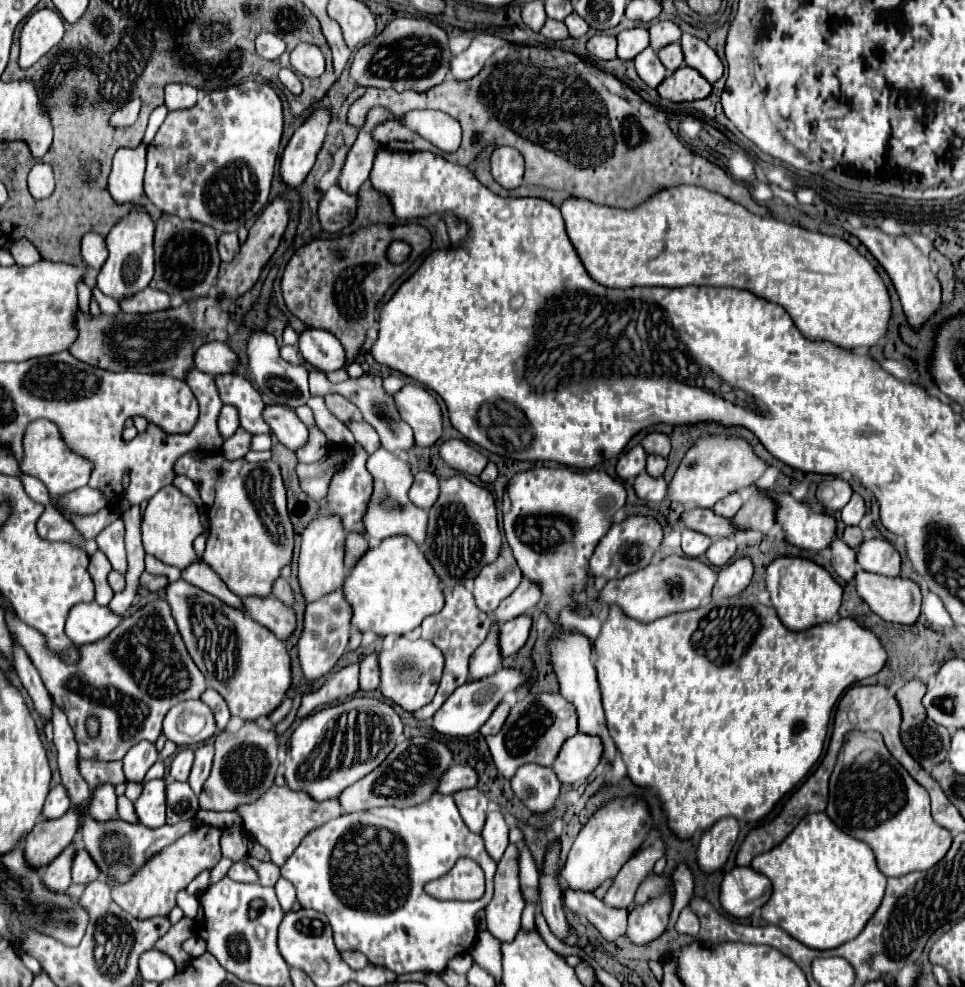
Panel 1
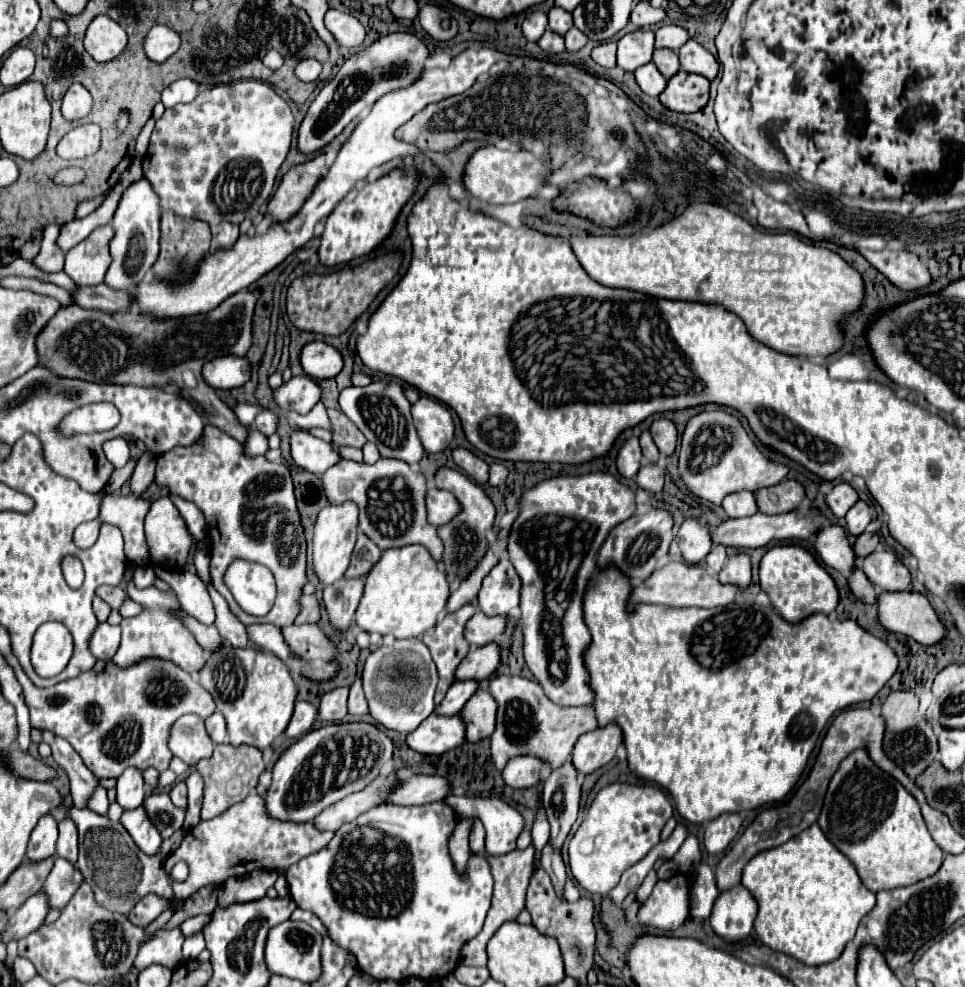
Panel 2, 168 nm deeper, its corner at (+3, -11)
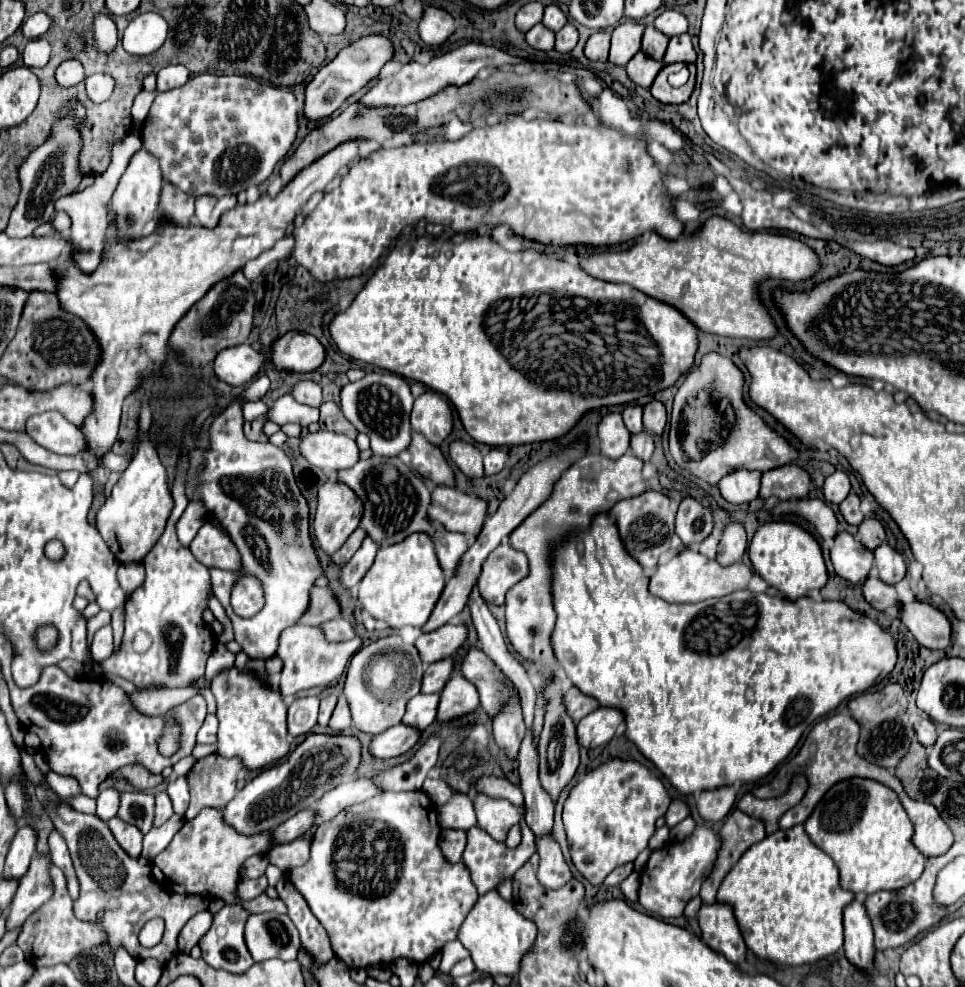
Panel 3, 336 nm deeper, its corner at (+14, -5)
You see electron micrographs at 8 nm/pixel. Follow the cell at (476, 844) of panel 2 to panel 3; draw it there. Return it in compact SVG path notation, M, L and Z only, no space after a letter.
M446 830L446 836L440 836L440 850L446 860L460 862L462 852L466 846L466 832L464 830Z

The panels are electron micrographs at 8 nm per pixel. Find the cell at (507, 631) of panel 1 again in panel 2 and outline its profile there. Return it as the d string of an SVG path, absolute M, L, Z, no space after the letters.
M489 642L489 646L471 648L465 660L457 668L457 680L487 680L501 664L501 644Z

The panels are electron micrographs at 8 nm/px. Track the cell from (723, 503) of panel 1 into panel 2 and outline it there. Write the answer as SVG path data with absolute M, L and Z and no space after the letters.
M743 490L743 492L737 492L737 494L729 494L725 500L723 500L723 510L729 518L745 518L745 516L753 516L757 514L757 506L755 506L755 500L753 500L753 494Z

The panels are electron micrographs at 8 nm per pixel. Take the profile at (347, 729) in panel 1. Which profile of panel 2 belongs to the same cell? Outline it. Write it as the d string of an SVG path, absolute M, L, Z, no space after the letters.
M343 722L311 730L295 740L275 762L273 782L265 796L267 812L277 820L313 822L327 806L363 790L391 758L393 742L375 724Z

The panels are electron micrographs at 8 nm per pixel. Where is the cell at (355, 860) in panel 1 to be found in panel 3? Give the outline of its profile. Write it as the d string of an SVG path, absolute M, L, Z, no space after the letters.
M384 792L374 796L374 800L366 800L358 806L348 808L346 812L338 814L334 820L322 824L316 834L314 834L314 842L312 842L312 854L310 860L304 866L292 868L290 870L290 880L292 884L298 888L298 892L306 898L312 914L320 920L320 924L326 928L330 942L332 942L332 950L336 954L336 958L340 958L348 968L368 968L372 964L390 964L396 958L408 958L414 962L426 962L430 960L446 942L454 940L458 934L458 928L462 924L462 920L466 918L466 914L470 912L470 908L476 904L478 900L478 892L472 884L470 872L468 868L458 862L458 864L450 864L444 860L440 848L438 848L438 836L440 836L440 824L438 824L438 812L436 806L432 804L432 800L424 794L424 792Z

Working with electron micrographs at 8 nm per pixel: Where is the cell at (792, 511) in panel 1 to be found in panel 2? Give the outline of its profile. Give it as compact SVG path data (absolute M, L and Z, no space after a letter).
M831 524L831 526L819 528L815 534L813 548L825 566L835 568L841 574L851 572L851 568L855 564L855 554L853 554L849 540L847 540L847 534L841 526Z

